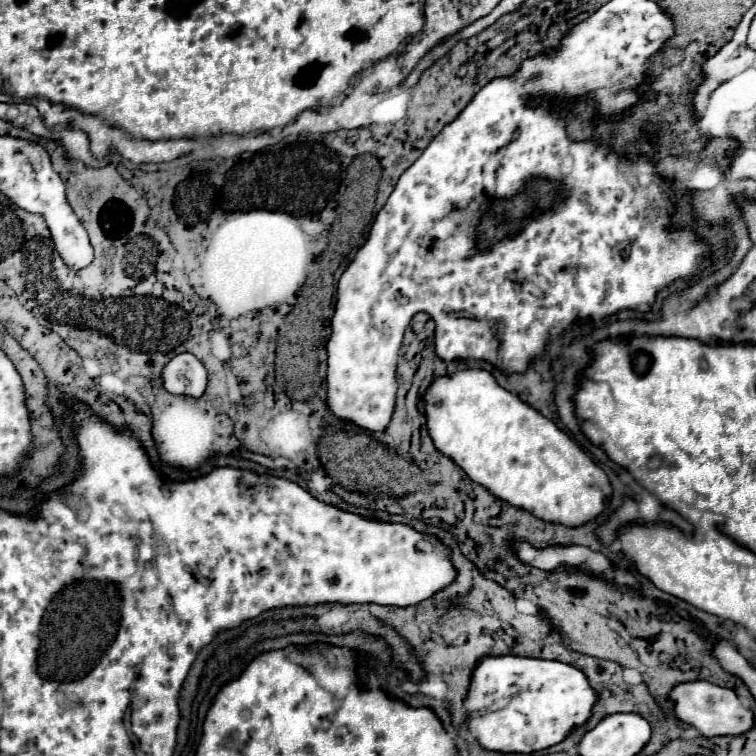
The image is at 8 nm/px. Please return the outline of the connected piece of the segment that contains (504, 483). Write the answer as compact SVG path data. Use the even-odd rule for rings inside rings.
M473 367L455 375L437 377L425 389L423 403L427 431L435 449L457 463L475 483L487 487L495 497L519 505L521 509L531 509L531 513L543 517L543 521L559 521L561 525L571 527L583 525L603 511L605 499L611 495L605 471L599 469L561 429L557 429L551 419L543 417L529 403L503 389L489 371Z

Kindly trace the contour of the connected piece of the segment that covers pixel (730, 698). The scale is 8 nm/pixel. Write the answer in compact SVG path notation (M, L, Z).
M693 681L693 683L681 683L671 691L671 699L675 701L675 715L683 721L699 729L705 737L717 737L717 735L743 735L753 729L755 717L751 709L743 707L737 693L727 687L713 685L709 681Z

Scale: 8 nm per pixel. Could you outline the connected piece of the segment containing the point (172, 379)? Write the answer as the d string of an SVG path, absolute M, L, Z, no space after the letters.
M181 353L171 359L167 367L163 367L161 377L163 383L179 383L179 387L183 387L183 395L193 399L199 399L207 389L207 369L191 353Z

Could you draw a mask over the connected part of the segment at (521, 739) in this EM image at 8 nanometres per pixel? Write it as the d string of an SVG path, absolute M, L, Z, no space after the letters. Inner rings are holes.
M485 657L471 677L471 693L467 695L469 725L477 735L479 743L499 753L533 753L561 743L575 727L589 721L599 691L589 685L587 675L561 661L545 661L531 657Z

